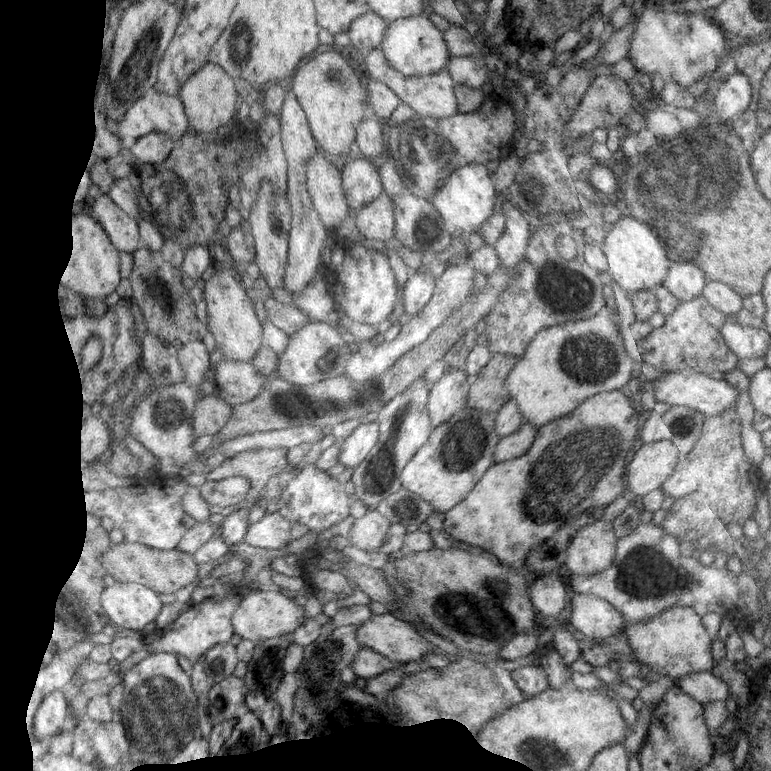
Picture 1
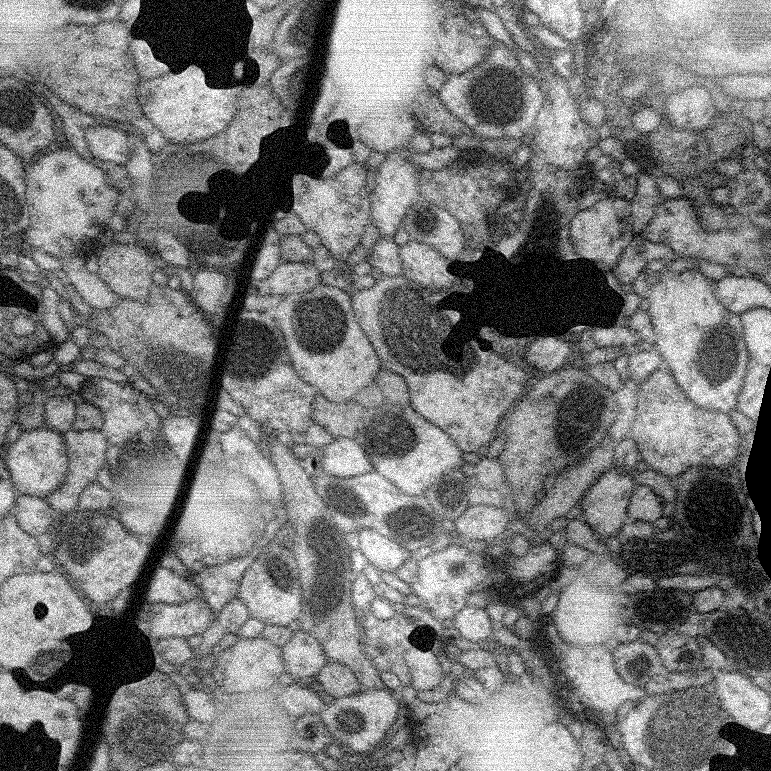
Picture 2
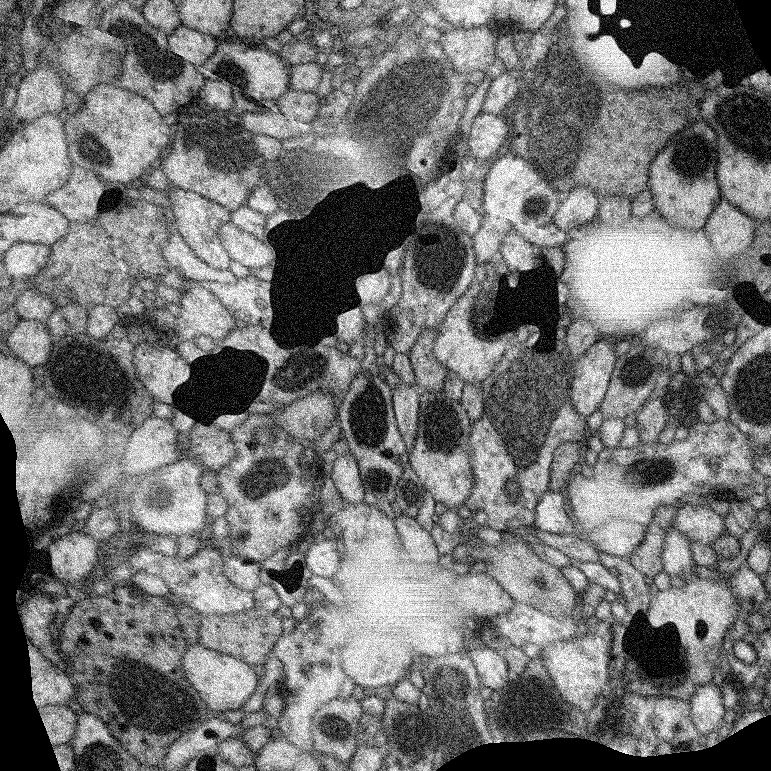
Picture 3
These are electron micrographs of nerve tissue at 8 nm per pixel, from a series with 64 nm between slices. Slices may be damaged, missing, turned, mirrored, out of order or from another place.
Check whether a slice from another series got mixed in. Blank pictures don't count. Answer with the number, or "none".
none

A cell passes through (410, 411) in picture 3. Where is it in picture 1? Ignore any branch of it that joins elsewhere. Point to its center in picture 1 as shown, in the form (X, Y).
(447, 398)

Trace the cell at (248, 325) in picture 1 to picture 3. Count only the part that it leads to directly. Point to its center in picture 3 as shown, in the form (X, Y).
(173, 381)

